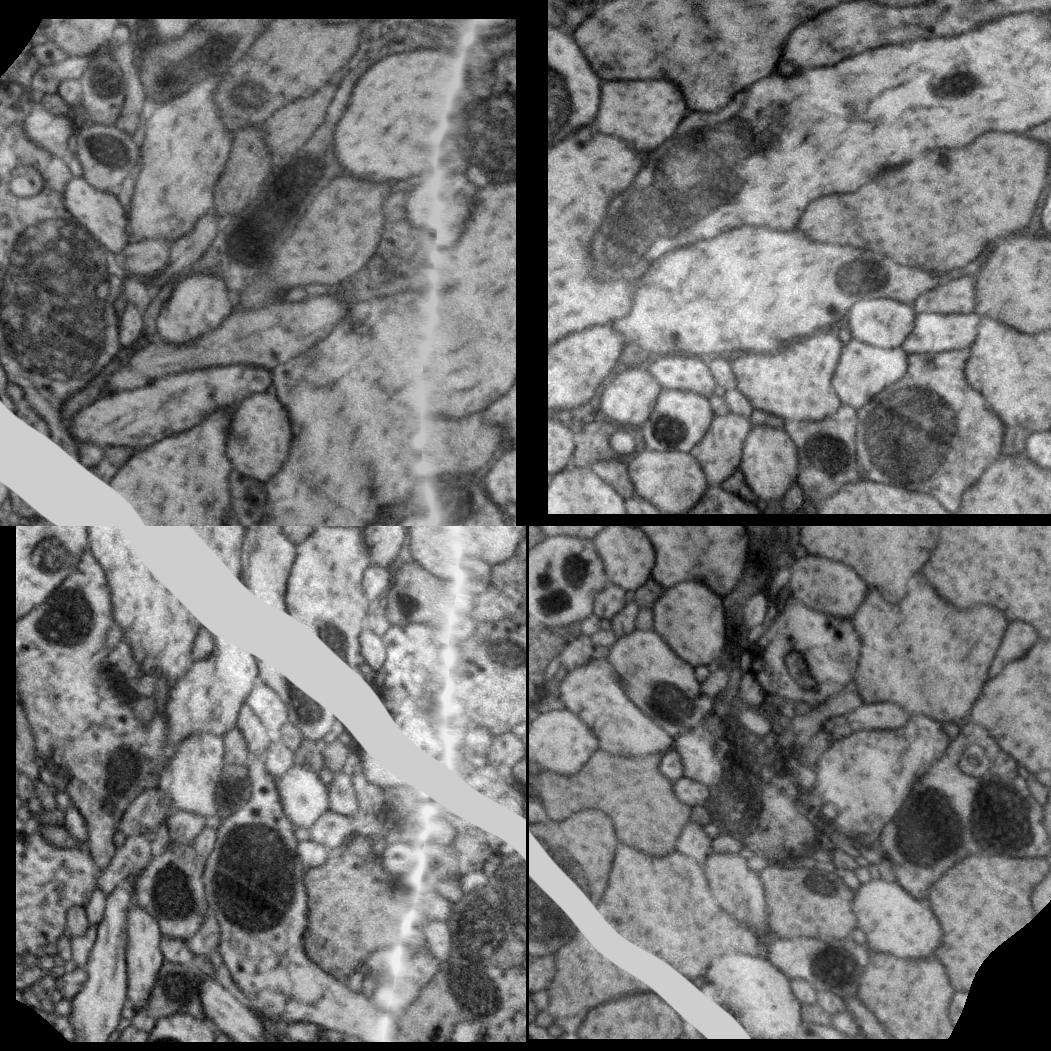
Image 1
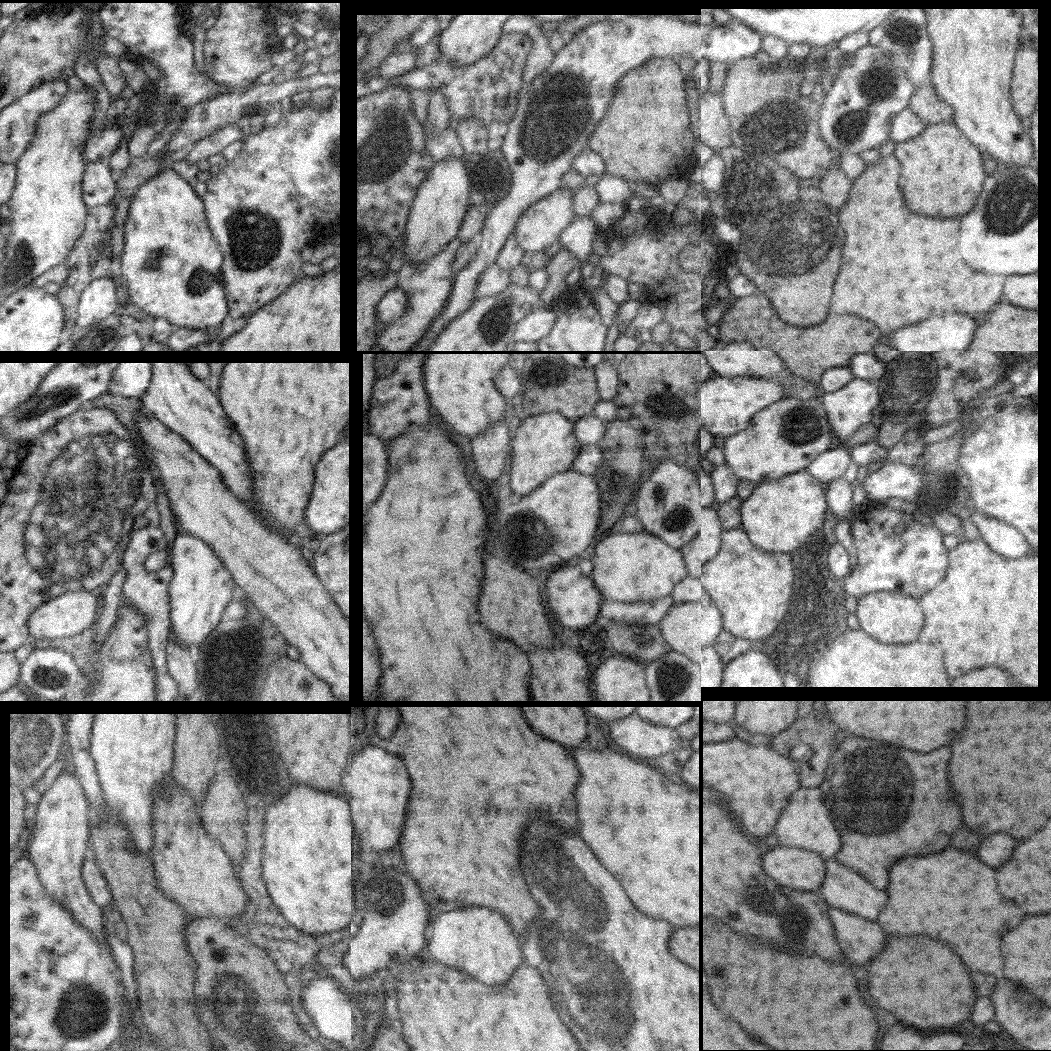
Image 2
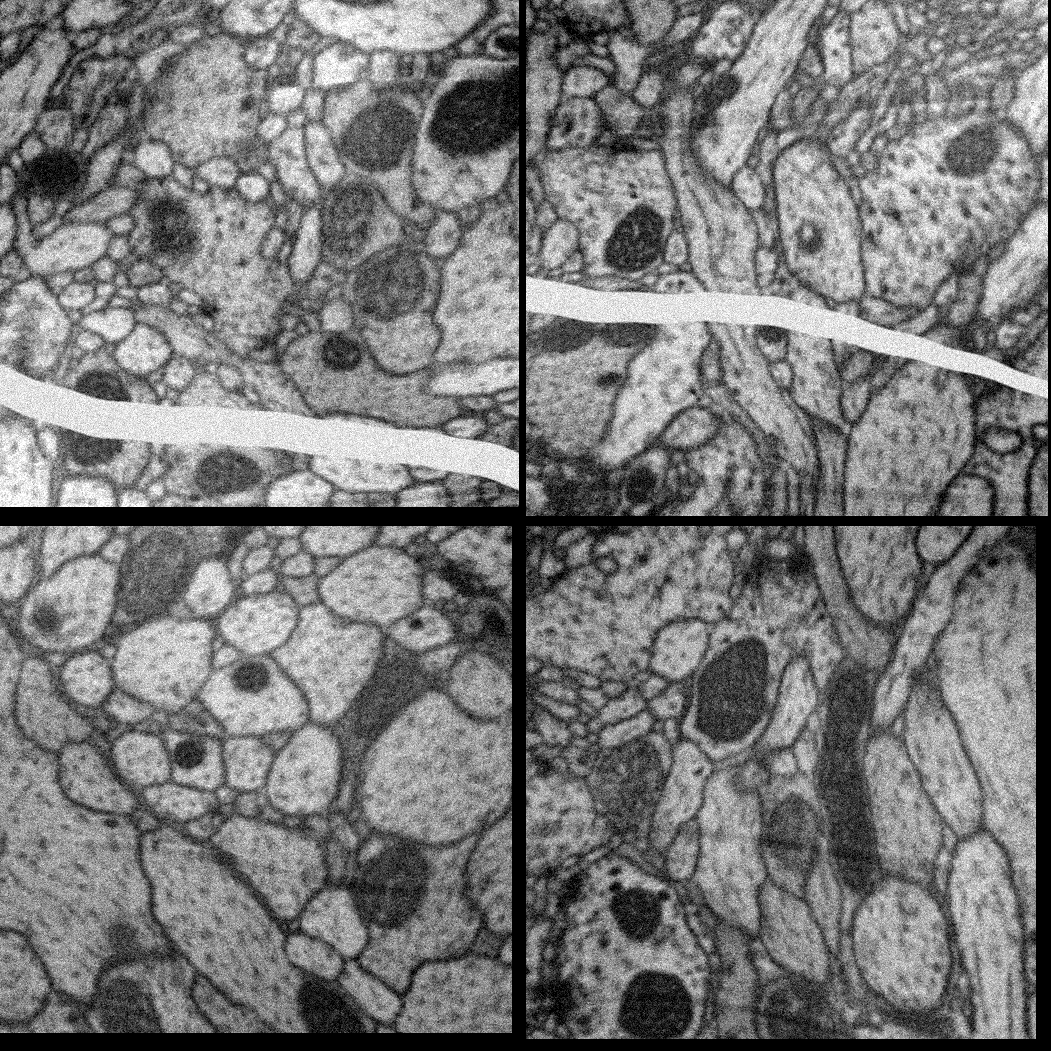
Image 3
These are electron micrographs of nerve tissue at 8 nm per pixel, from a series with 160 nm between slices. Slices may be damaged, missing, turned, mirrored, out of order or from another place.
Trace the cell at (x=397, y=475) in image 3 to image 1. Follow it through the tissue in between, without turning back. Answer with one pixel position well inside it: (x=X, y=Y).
(x=558, y=741)

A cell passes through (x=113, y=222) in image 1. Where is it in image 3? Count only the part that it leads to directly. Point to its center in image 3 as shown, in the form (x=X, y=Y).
(x=680, y=652)

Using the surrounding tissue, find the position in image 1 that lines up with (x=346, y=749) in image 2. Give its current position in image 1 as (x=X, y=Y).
(x=394, y=216)

